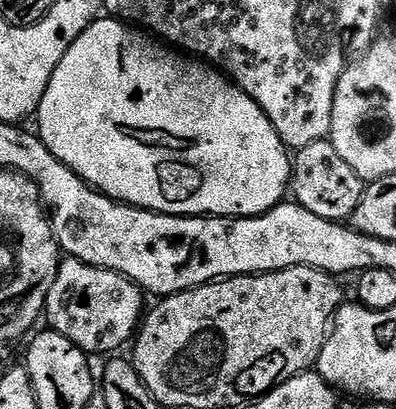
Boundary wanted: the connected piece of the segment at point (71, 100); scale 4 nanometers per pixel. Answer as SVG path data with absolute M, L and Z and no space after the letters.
M97 19L86 29L86 33L82 33L82 37L78 37L78 41L74 41L74 45L70 45L66 57L58 61L58 69L54 69L50 85L46 85L46 97L42 97L40 102L39 119L39 137L48 146L50 153L58 157L58 161L66 164L75 175L79 175L101 195L109 195L117 203L126 203L130 207L140 207L158 215L181 217L251 217L264 215L270 208L280 204L290 191L292 159L289 148L284 146L274 125L270 125L270 117L262 113L260 106L217 68L173 49L159 38L119 19Z

